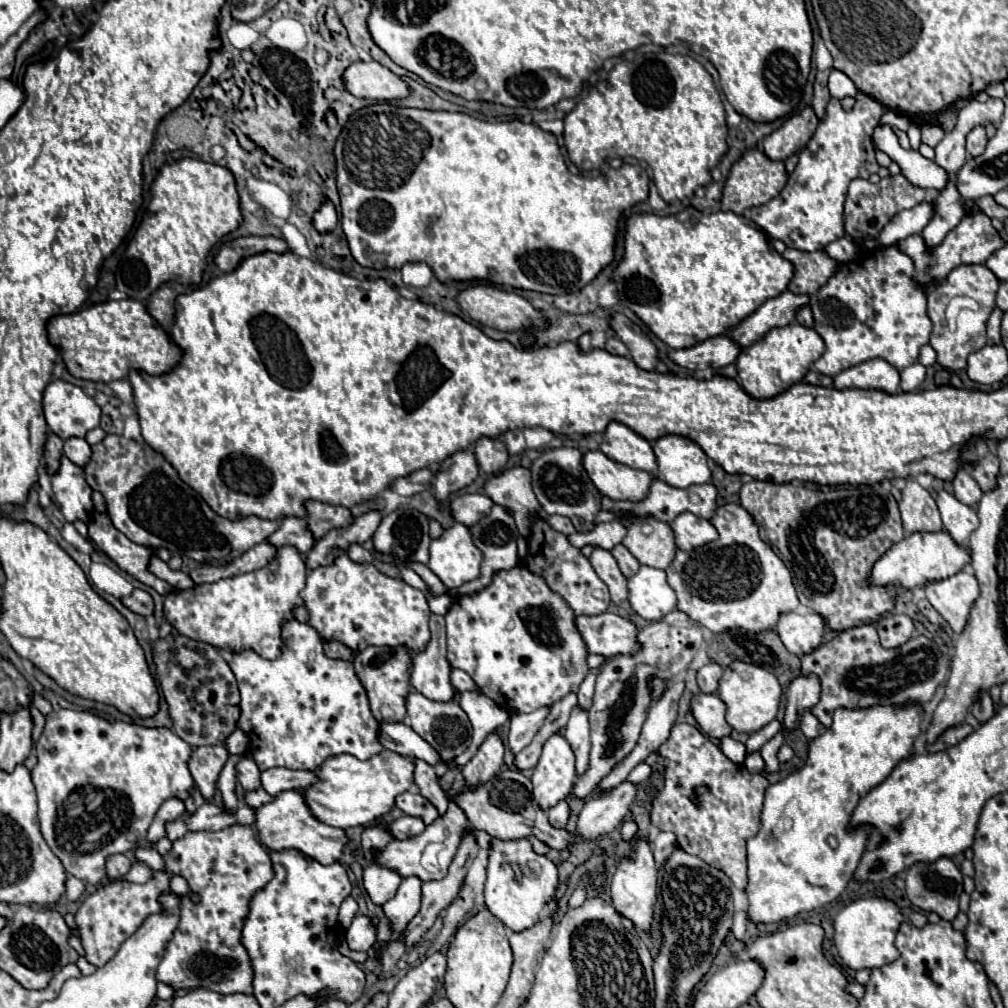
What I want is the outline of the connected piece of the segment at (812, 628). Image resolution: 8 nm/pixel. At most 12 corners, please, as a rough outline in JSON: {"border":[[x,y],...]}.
{"border":[[786,613],[776,627],[798,657],[820,647],[826,629],[818,613]]}

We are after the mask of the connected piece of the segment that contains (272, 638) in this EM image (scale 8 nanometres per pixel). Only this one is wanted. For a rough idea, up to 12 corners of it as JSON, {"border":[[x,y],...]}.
{"border":[[306,565],[172,589],[164,619],[216,649],[282,653]]}

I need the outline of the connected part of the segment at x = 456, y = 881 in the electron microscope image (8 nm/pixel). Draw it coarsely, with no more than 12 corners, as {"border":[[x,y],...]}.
{"border":[[462,837],[448,875],[422,885],[420,911],[402,931],[412,947],[458,897],[476,855],[476,837]]}

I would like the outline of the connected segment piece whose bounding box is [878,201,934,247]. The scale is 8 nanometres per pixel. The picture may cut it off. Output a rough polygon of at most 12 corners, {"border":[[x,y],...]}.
{"border":[[924,201],[900,211],[878,235],[888,247],[920,233],[934,213]]}

